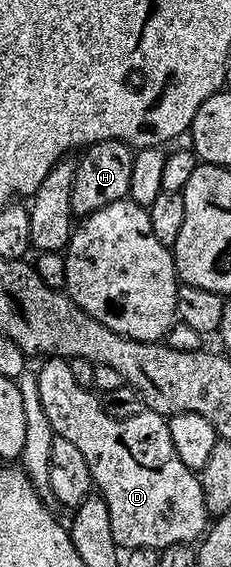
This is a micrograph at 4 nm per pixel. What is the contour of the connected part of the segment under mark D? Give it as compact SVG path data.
M48 359L41 365L38 378L42 407L55 436L80 446L91 480L109 505L113 537L119 548L163 551L172 545L199 542L210 528L204 488L200 477L176 450L169 422L151 411L124 420L112 417L100 410L101 398L88 385L80 385L67 360Z

